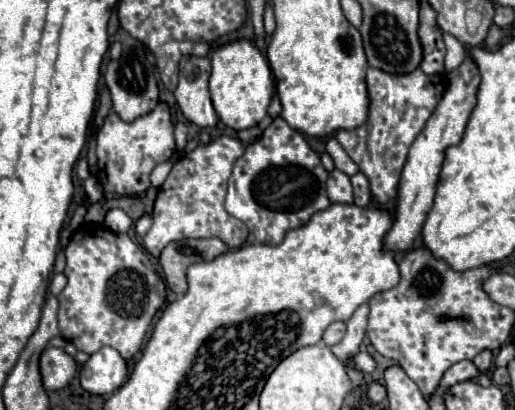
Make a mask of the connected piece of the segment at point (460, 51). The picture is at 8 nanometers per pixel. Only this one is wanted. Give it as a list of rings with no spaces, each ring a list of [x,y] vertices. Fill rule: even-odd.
[[[438,29],[442,33],[442,39],[444,39],[444,45],[446,45],[446,69],[452,71],[456,69],[462,59],[464,59],[464,47],[462,45],[456,45],[456,39],[450,35],[450,33],[444,33],[442,29]]]

